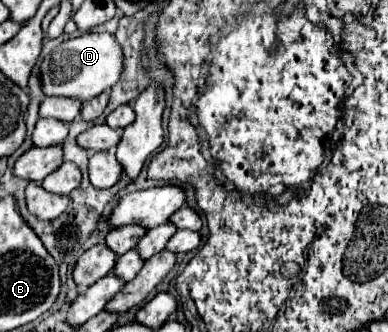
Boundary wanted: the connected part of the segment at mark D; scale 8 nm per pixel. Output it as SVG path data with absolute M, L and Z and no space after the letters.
M84 32L78 38L62 42L50 54L44 56L40 64L40 84L46 96L64 96L64 98L44 98L38 112L40 118L56 118L66 124L72 122L80 114L82 100L94 98L104 90L110 90L112 84L120 80L120 72L122 72L122 48L112 34Z

